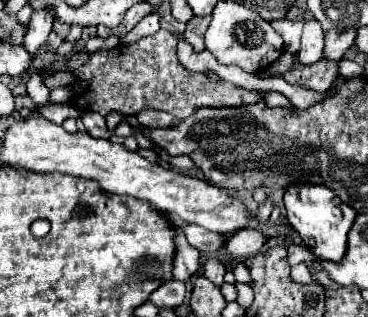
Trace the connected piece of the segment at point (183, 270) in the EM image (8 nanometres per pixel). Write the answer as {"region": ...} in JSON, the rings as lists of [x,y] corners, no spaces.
{"region":[[[171,221],[171,227],[175,231],[175,257],[173,257],[173,277],[179,281],[191,279],[199,269],[199,251],[189,247],[183,227]]]}

